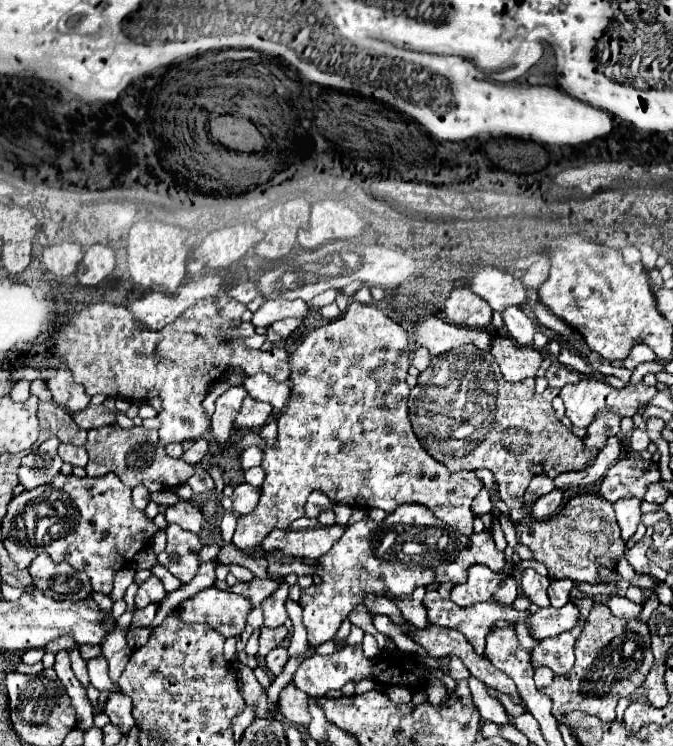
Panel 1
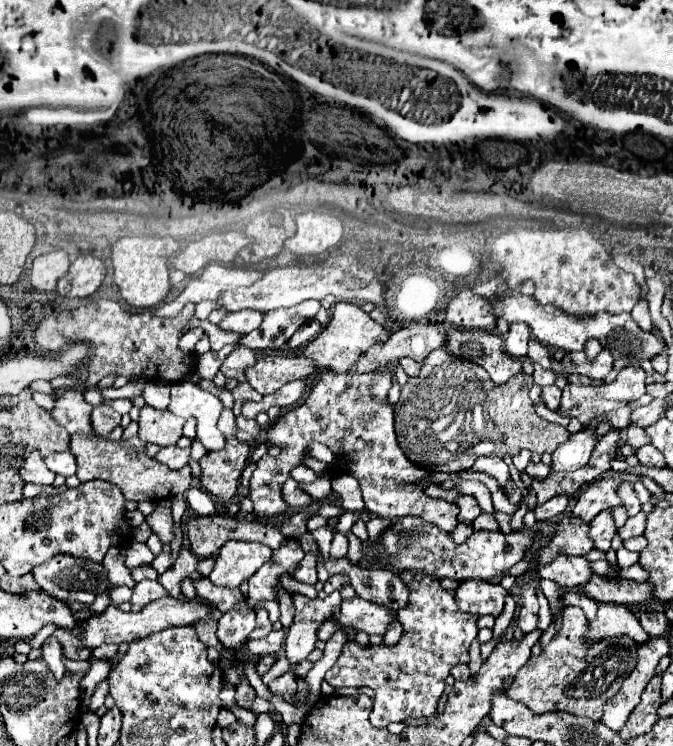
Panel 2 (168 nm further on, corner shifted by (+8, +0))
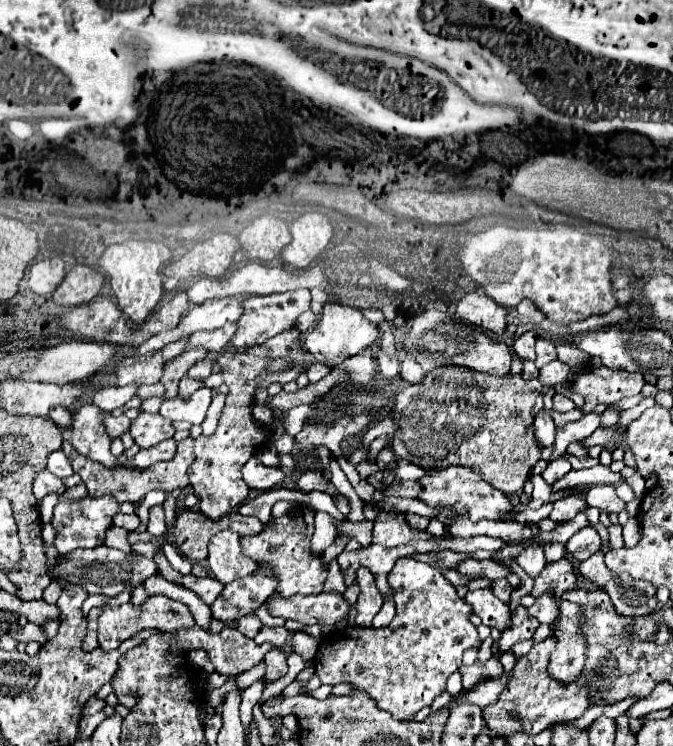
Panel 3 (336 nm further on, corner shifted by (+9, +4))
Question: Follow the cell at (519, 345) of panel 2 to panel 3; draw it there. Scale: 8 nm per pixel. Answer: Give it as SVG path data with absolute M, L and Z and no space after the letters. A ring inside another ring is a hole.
M530 330L524 336L516 338L512 348L516 352L516 356L520 356L522 360L536 360L536 352L534 352L534 342L536 342L536 332Z

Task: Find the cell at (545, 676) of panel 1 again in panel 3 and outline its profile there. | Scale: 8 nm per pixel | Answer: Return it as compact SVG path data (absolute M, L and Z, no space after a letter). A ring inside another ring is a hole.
M562 558L556 562L548 562L544 566L540 576L534 580L531 594L536 598L544 594L546 588L556 588L556 602L560 602L560 594L566 592L568 588L576 588L576 582L578 578L576 578L572 562Z

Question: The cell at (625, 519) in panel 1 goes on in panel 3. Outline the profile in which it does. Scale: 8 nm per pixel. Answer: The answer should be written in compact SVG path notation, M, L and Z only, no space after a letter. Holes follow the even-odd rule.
M586 526L580 532L576 532L576 536L572 536L566 542L566 550L574 560L586 560L588 556L592 556L596 550L600 548L600 536L594 528Z

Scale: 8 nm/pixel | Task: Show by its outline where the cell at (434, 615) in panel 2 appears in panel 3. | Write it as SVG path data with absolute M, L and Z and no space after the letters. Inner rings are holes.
M400 558L400 560L396 560L392 572L388 574L388 584L390 584L390 588L394 590L394 602L396 602L396 616L394 616L394 620L392 620L386 628L360 628L360 626L342 628L342 636L340 636L338 640L336 640L336 636L334 636L334 638L328 638L328 636L326 636L326 638L322 640L320 656L314 660L314 666L316 666L316 674L318 674L318 678L320 678L322 684L336 686L336 684L340 684L340 682L348 682L348 684L352 684L354 690L366 692L366 694L376 702L376 706L378 706L380 710L390 712L390 714L396 716L398 720L412 720L412 716L414 716L418 710L422 710L424 706L432 706L434 698L438 698L438 696L446 690L446 680L448 680L448 676L454 674L454 672L462 666L462 654L464 654L468 648L480 648L482 640L478 638L476 626L468 620L468 616L472 614L472 608L468 608L468 604L464 604L464 600L458 598L456 588L442 576L442 572L440 572L438 568L432 568L432 566L422 564L422 562L416 562L416 560L412 560L412 558Z

